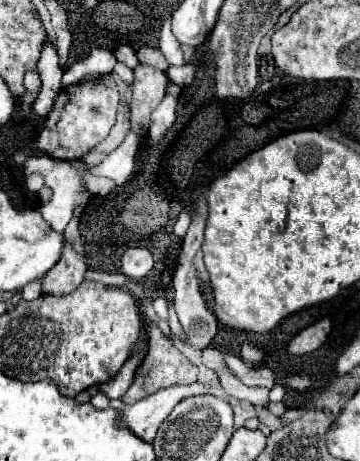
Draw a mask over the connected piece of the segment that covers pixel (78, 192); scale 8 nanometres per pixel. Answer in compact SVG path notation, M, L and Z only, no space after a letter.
M46 155L32 157L24 163L24 173L28 175L34 171L42 173L46 177L46 185L52 187L52 197L44 207L40 207L40 213L56 233L62 233L70 221L74 205L84 205L90 199L90 193L68 161L58 163Z

